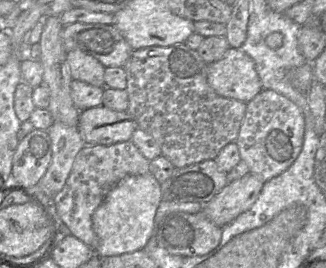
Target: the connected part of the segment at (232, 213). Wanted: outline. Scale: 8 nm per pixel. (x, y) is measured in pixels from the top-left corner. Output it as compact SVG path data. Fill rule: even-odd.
M252 173L227 183L227 185L203 206L205 215L217 226L224 227L257 200L265 182Z

